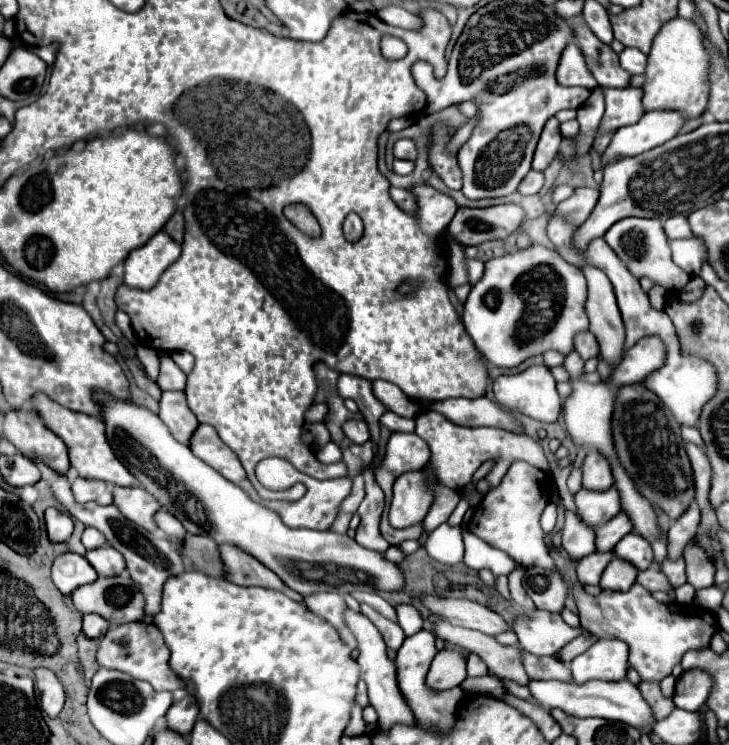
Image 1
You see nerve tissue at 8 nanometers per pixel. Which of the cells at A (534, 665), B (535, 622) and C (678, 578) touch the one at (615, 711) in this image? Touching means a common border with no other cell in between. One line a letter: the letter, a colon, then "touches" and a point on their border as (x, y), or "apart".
A: touches (551, 680)
B: apart
C: apart

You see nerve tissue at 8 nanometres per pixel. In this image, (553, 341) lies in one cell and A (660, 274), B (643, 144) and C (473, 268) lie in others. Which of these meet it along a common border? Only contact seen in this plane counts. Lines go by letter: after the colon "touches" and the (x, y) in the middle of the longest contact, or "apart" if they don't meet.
A: apart
B: apart
C: touches (481, 276)

